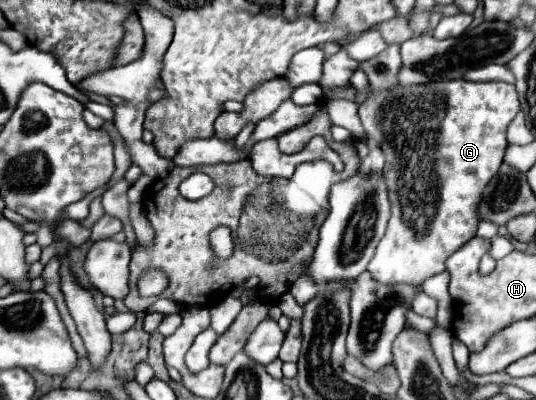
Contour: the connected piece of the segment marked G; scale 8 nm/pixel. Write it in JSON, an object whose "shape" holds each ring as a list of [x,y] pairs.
{"shape":[[[444,80],[414,86],[398,86],[394,92],[382,92],[382,96],[368,94],[360,104],[360,120],[368,138],[376,140],[384,154],[384,176],[390,188],[392,218],[380,244],[376,246],[374,260],[366,266],[372,280],[380,284],[422,284],[426,278],[444,272],[446,260],[460,246],[464,246],[478,226],[478,200],[482,188],[498,172],[506,142],[506,128],[514,120],[520,108],[514,84],[506,82],[468,82],[468,80]]]}

